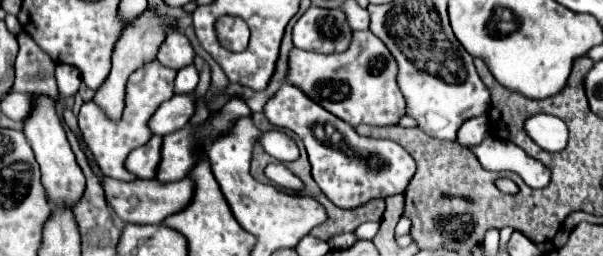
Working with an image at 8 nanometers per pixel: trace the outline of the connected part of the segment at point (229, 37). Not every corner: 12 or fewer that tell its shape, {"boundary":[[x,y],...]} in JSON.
{"boundary":[[221,16],[215,32],[221,46],[247,48],[249,26],[239,16]]}

